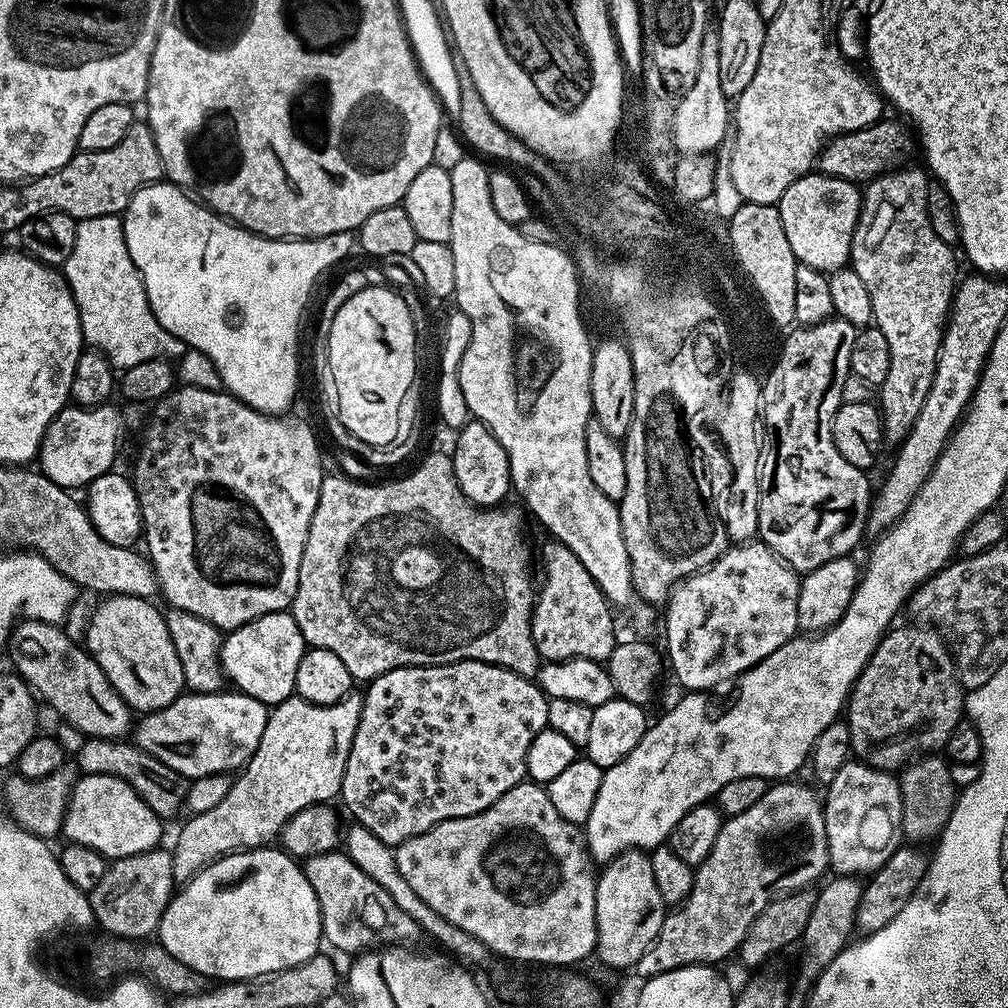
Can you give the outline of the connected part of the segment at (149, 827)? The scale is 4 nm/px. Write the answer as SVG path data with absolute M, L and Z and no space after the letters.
M81 775L70 794L62 836L73 844L90 846L90 850L98 850L113 861L157 847L161 843L163 827L160 817L146 806L146 802L142 802L129 784L122 782L122 778Z

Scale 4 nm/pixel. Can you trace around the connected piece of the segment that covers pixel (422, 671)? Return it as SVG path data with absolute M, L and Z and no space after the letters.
M459 660L453 664L430 664L422 668L395 668L371 681L365 688L368 689L363 689L362 692L364 705L362 714L358 718L358 730L354 734L354 742L350 746L350 758L346 758L346 770L342 778L339 799L344 800L355 823L370 830L374 838L393 846L430 830L434 825L441 824L443 820L473 816L486 810L494 802L498 802L498 798L502 798L506 790L510 790L525 779L528 770L526 754L530 750L530 742L534 742L539 732L548 727L549 697L545 696L539 683L497 664Z

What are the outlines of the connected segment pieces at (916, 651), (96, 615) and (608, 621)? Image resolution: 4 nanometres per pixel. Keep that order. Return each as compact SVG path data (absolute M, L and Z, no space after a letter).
M916 624L909 628L896 626L884 633L848 697L846 723L852 732L852 752L874 768L896 770L907 765L917 754L943 749L950 738L950 730L958 726L966 712L966 692L943 636L931 626Z
M111 594L105 595L104 600L92 612L92 621L88 624L88 644L86 643L86 651L89 656L95 660L96 665L106 674L106 678L112 683L113 690L121 696L125 702L128 703L129 708L135 710L140 714L147 714L150 712L157 712L160 708L165 708L168 704L173 704L178 697L185 691L184 675L182 674L182 662L178 662L178 650L174 650L174 642L170 638L170 630L168 629L168 622L163 611L152 605L151 599L142 596L114 596Z
M548 543L552 544L544 548L544 585L541 588L539 585L534 600L534 612L538 618L532 621L532 637L541 661L578 658L607 661L618 643L616 624L612 621L613 609L576 555L565 544Z

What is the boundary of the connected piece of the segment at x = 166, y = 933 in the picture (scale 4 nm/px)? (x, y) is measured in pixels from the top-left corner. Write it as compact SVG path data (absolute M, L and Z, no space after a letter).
M265 846L262 848L250 848L238 852L230 852L226 856L221 856L213 864L207 864L197 876L193 876L187 884L183 885L168 901L166 910L160 919L158 929L158 943L160 947L174 957L178 962L186 962L190 970L202 974L205 978L214 979L216 982L227 982L229 980L253 980L259 976L265 976L278 970L286 970L306 962L310 957L317 955L321 951L322 933L320 931L320 907L318 898L314 894L314 886L310 886L307 881L303 867L287 852L276 846Z

